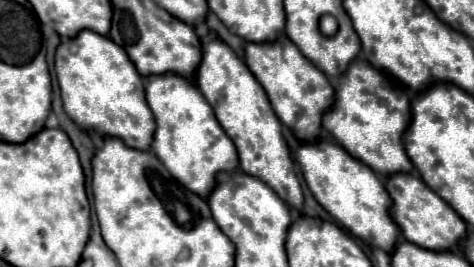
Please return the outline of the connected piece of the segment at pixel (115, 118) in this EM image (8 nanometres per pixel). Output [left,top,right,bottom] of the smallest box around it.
[56,30,156,150]

